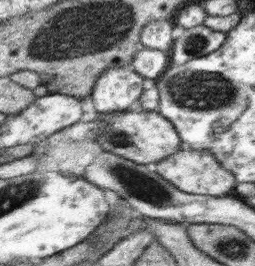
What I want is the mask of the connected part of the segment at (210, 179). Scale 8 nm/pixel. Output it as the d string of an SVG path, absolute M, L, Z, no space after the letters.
M182 146L177 153L170 155L167 159L159 161L156 170L174 187L181 189L187 193L195 195L211 195L213 197L226 197L231 193L231 189L235 187L233 183L234 177L230 171L222 167L219 160L211 151L201 149L192 149L188 146Z

